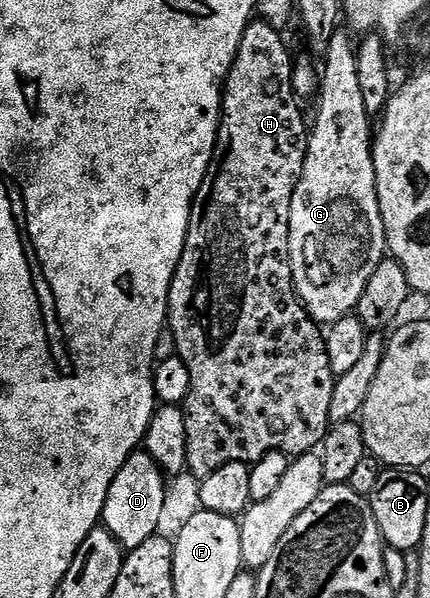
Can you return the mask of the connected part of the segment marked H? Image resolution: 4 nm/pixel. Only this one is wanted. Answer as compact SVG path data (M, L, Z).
M253 19L242 35L238 55L234 59L228 78L224 81L224 103L220 114L220 130L216 140L216 150L212 156L206 179L196 193L192 204L190 223L186 231L186 243L178 267L174 271L174 279L170 283L166 325L172 330L176 340L177 354L185 361L186 368L190 371L189 395L182 404L186 419L187 472L199 479L214 475L214 471L218 471L218 467L222 467L226 463L238 463L239 461L254 463L267 453L281 452L289 455L311 453L324 440L330 428L330 399L338 377L331 371L325 334L322 332L321 326L308 316L308 311L304 308L300 298L297 297L296 287L292 284L290 203L294 199L294 191L300 182L302 167L308 154L310 129L306 121L304 125L304 117L300 114L301 102L292 89L294 57L288 54L288 45L280 33L283 32L270 22Z

